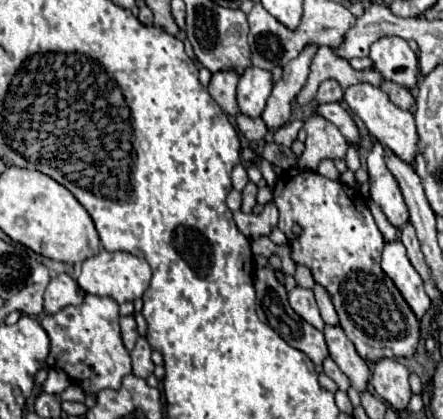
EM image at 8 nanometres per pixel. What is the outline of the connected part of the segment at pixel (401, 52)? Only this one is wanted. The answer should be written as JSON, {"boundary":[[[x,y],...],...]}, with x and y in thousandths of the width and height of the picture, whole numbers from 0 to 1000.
{"boundary":[[[858,88],[835,107],[844,160],[889,198],[930,212],[944,193],[944,136],[907,88]]]}

